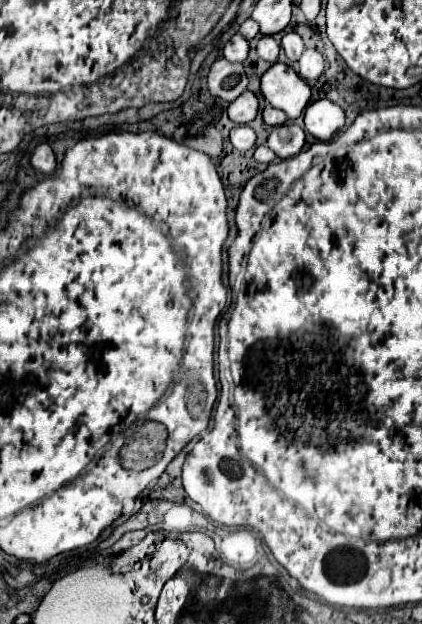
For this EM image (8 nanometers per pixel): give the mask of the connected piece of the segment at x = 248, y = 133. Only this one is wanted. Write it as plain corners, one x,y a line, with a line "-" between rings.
235,126
229,132
229,140
239,152
247,152
255,144
255,132
249,126

